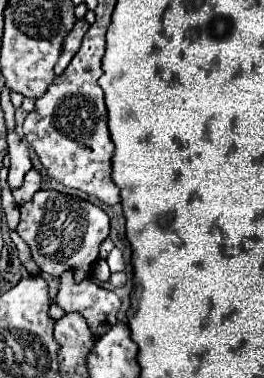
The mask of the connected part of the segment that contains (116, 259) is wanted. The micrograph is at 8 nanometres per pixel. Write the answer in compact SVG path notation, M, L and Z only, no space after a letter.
M112 249L112 251L110 251L110 255L106 257L106 263L108 263L108 267L110 267L110 271L112 271L112 273L116 273L116 271L124 271L122 253L120 253L118 249Z

